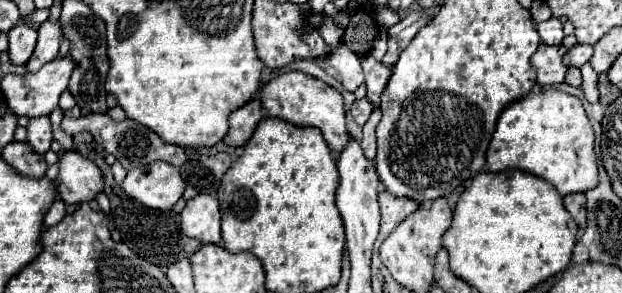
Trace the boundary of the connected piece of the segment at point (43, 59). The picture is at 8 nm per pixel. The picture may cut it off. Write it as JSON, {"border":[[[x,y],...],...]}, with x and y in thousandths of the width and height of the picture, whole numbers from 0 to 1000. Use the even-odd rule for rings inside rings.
{"border":[[[74,65],[61,99],[61,154],[51,201],[42,222],[45,249],[58,249],[71,215],[84,208],[93,188],[96,140],[100,140],[100,78]]]}

